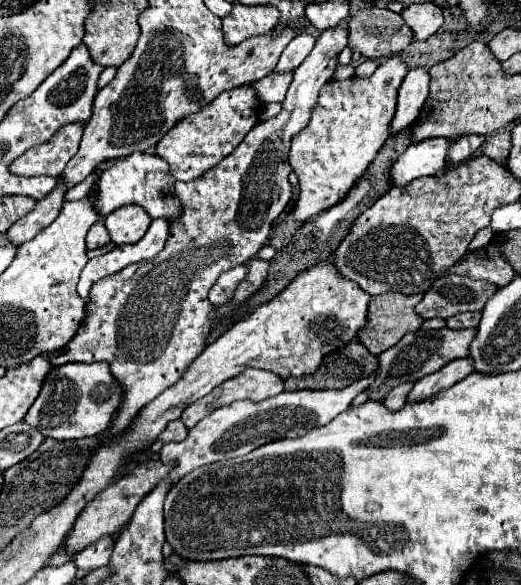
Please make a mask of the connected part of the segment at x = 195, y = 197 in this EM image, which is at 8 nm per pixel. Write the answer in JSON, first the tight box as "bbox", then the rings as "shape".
{"bbox":[48,26,348,438],"shape":[[[342,26],[334,30],[324,30],[322,36],[316,40],[312,52],[306,56],[306,60],[294,70],[294,80],[288,88],[286,100],[282,102],[282,112],[266,122],[258,122],[258,126],[254,126],[246,134],[246,138],[234,150],[234,154],[230,154],[226,162],[214,166],[214,170],[208,170],[202,178],[196,178],[192,182],[174,184],[170,194],[180,200],[182,216],[170,220],[170,234],[164,250],[154,258],[130,264],[118,274],[108,276],[98,284],[94,284],[90,290],[92,304],[86,326],[76,332],[76,336],[68,342],[68,346],[48,354],[54,366],[68,362],[82,362],[82,364],[92,364],[102,360],[108,362],[112,376],[118,380],[122,388],[120,406],[116,410],[114,420],[110,422],[112,438],[128,430],[136,414],[160,392],[172,386],[184,374],[192,358],[196,358],[198,352],[206,346],[206,336],[212,328],[210,312],[214,308],[208,302],[208,290],[218,280],[218,274],[222,274],[230,266],[236,266],[238,262],[246,262],[248,258],[256,256],[256,252],[266,244],[270,236],[272,222],[282,214],[282,210],[292,200],[294,190],[292,184],[288,182],[288,176],[292,172],[292,166],[288,164],[288,150],[292,138],[310,122],[312,110],[318,102],[318,92],[328,80],[332,80],[332,74],[338,66],[338,54],[346,46],[348,46],[348,30],[344,30]]]}

